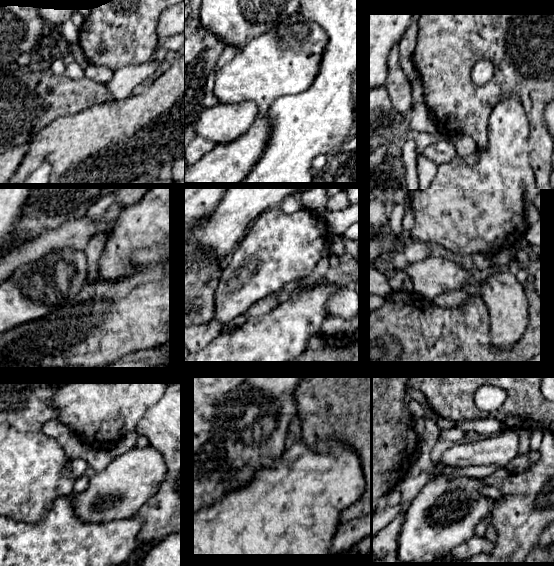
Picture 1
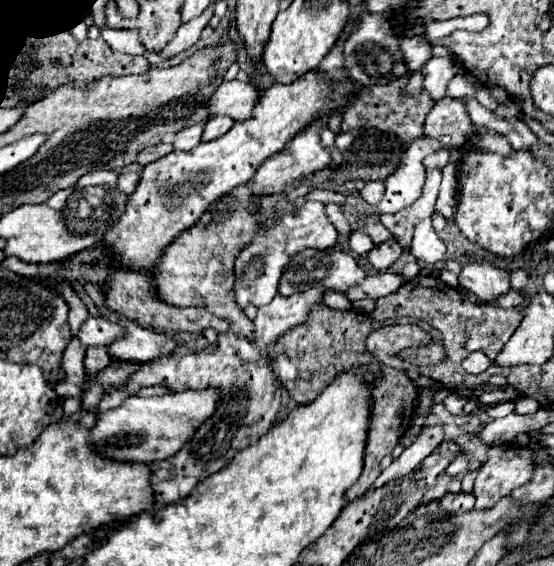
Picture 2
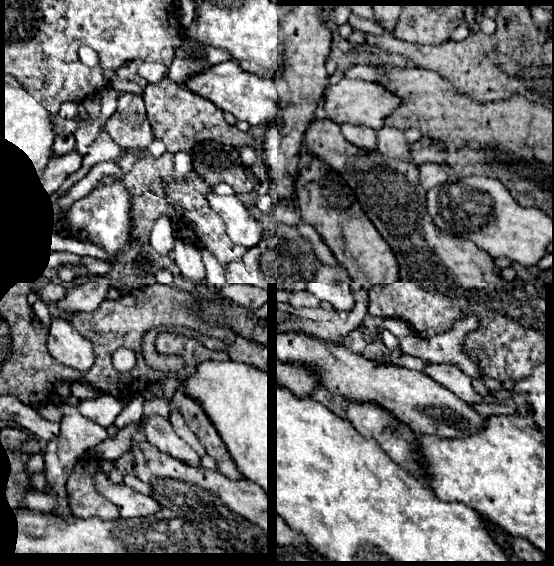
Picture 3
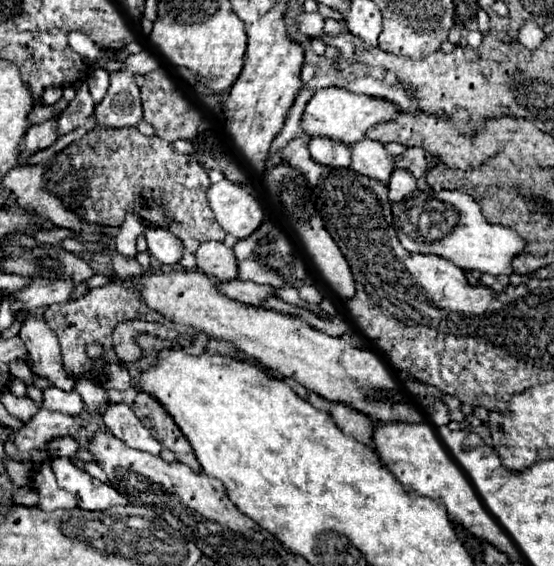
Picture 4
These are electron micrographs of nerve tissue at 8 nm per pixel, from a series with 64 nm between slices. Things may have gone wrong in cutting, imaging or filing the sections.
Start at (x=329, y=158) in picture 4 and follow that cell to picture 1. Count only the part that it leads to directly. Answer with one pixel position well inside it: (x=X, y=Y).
(x=200, y=146)

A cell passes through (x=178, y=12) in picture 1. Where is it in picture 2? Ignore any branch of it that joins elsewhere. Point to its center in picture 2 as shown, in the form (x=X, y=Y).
(x=192, y=7)

